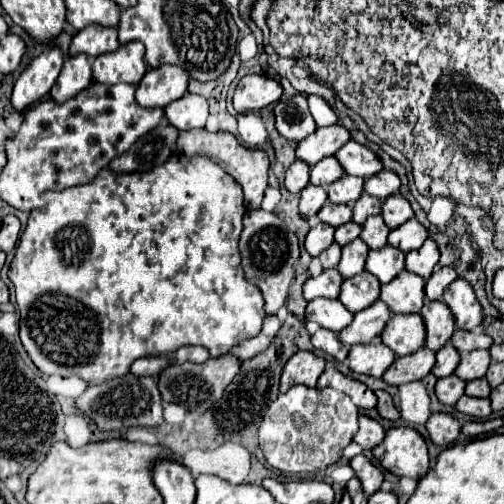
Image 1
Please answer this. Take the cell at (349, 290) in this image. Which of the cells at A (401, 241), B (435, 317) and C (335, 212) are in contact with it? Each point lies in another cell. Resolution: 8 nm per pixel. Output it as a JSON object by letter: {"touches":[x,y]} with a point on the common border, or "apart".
{"A":"apart","B":"apart","C":"apart"}

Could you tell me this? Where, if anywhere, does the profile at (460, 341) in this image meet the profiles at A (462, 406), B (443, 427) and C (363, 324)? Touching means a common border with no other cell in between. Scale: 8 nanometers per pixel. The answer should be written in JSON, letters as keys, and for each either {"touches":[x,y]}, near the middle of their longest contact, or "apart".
{"A":"apart","B":"apart","C":"apart"}

